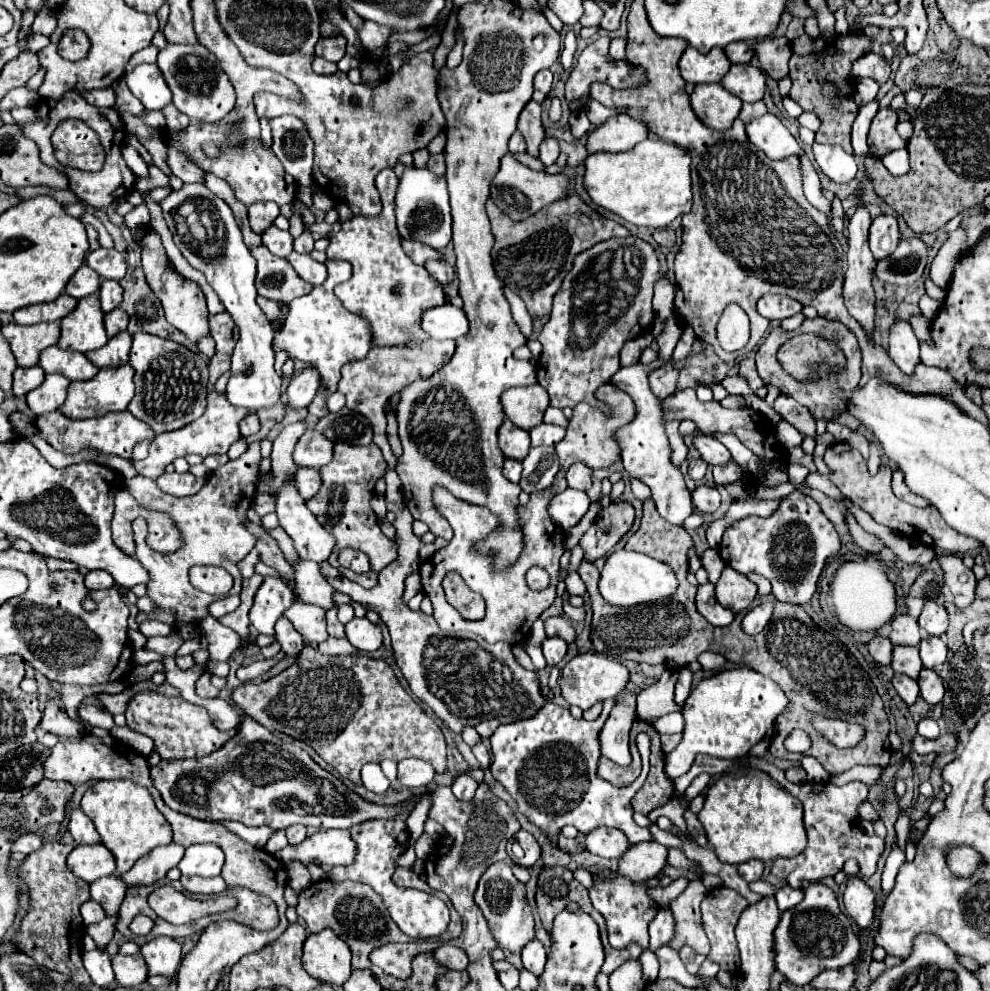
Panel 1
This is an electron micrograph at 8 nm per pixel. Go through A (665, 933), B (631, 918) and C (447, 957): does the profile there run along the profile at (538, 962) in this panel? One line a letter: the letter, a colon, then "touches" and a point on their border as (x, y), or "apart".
A: apart
B: apart
C: apart

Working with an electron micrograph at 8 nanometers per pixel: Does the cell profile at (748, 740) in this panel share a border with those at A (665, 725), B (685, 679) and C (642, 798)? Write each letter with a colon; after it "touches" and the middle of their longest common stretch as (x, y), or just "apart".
A: touches (683, 722)
B: touches (687, 696)
C: touches (665, 770)

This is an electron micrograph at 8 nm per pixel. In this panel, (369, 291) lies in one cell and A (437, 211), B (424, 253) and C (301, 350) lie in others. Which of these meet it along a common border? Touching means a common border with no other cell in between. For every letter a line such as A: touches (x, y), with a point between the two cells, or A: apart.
A: touches (394, 213)
B: touches (408, 256)
C: touches (343, 304)

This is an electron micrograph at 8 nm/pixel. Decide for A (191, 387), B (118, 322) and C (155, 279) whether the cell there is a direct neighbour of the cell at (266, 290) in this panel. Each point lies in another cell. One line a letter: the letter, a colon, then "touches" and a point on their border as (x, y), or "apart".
A: apart
B: apart
C: apart

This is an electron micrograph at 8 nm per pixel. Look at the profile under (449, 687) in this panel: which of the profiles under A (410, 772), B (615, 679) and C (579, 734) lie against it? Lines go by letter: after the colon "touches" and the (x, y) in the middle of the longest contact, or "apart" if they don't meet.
A: apart
B: apart
C: touches (528, 717)

